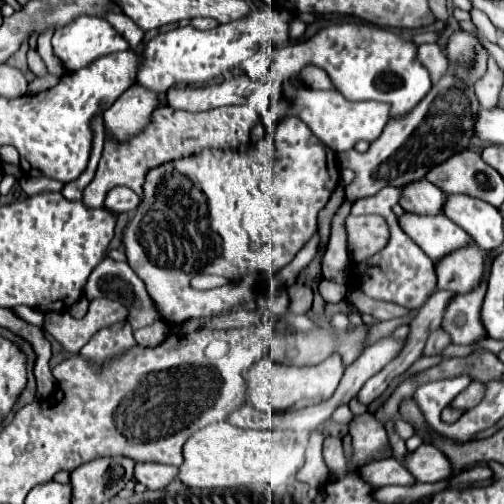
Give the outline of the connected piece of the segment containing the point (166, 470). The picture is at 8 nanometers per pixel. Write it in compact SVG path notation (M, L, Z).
M136 463L134 477L148 489L162 491L172 481L178 479L178 469L174 465L162 465L162 463Z

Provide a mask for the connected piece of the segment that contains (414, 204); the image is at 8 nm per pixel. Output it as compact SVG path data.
M422 179L404 187L400 205L414 215L440 215L444 213L444 193L434 183Z

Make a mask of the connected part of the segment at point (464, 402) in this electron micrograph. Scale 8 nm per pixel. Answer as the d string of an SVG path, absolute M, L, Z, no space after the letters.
M472 381L458 397L454 397L452 407L454 407L454 409L462 409L462 411L468 411L468 409L472 409L474 405L478 405L478 401L480 401L482 397L484 397L484 383Z

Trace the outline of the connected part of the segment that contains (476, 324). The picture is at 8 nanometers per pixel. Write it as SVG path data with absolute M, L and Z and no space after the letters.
M485 261L484 279L470 293L450 299L442 317L442 329L456 345L476 345L486 337L486 329L480 319L480 309L487 290L491 263Z

